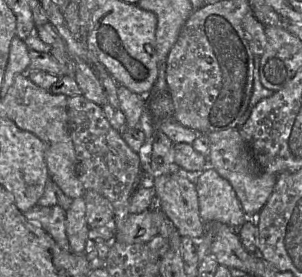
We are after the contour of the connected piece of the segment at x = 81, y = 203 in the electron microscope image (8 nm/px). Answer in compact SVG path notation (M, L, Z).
M84 197L73 200L66 212L66 235L71 253L83 255L87 249L87 236L90 228L86 221L86 203Z

